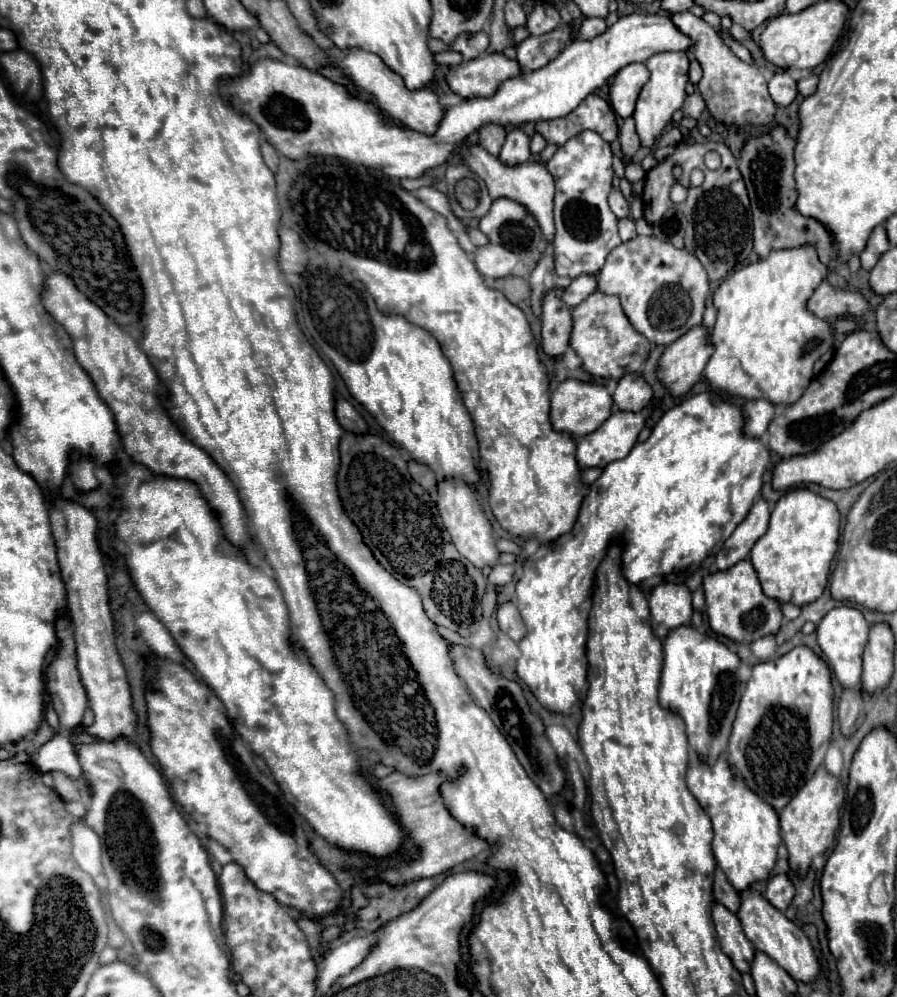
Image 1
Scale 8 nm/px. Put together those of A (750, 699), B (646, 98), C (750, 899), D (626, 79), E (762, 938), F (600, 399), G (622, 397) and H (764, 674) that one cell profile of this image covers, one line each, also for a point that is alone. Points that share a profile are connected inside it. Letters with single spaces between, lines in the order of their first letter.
A H
B
C E
D
F
G

